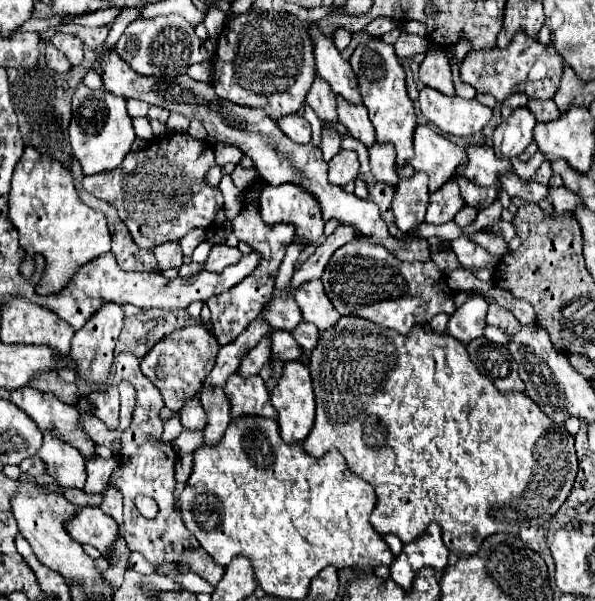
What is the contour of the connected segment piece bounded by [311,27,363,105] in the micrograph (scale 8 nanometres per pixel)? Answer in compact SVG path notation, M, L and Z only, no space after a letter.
M317 27L311 29L311 35L313 35L313 45L315 45L315 61L317 61L319 75L329 81L335 95L343 97L345 101L353 105L363 103L361 93L357 89L357 77L349 61L345 61L335 49L331 37L323 35Z

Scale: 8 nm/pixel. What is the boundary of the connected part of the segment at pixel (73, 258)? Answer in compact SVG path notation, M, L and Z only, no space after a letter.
M27 147L15 167L9 193L9 219L19 231L19 245L45 257L45 271L37 285L37 295L53 295L67 287L81 265L109 253L111 235L105 215L81 203L71 173L39 151Z

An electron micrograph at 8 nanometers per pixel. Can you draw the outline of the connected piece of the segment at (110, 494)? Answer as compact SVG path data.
M109 483L107 489L103 491L103 501L99 505L99 509L107 515L111 515L119 525L121 525L121 513L123 513L123 497L121 491L117 489L117 485Z

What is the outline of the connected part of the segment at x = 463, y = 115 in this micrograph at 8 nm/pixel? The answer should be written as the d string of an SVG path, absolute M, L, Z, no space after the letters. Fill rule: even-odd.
M429 87L419 93L419 105L427 121L435 123L443 133L457 137L479 133L493 115L489 107L481 105L475 99L467 101L457 95L447 97Z

